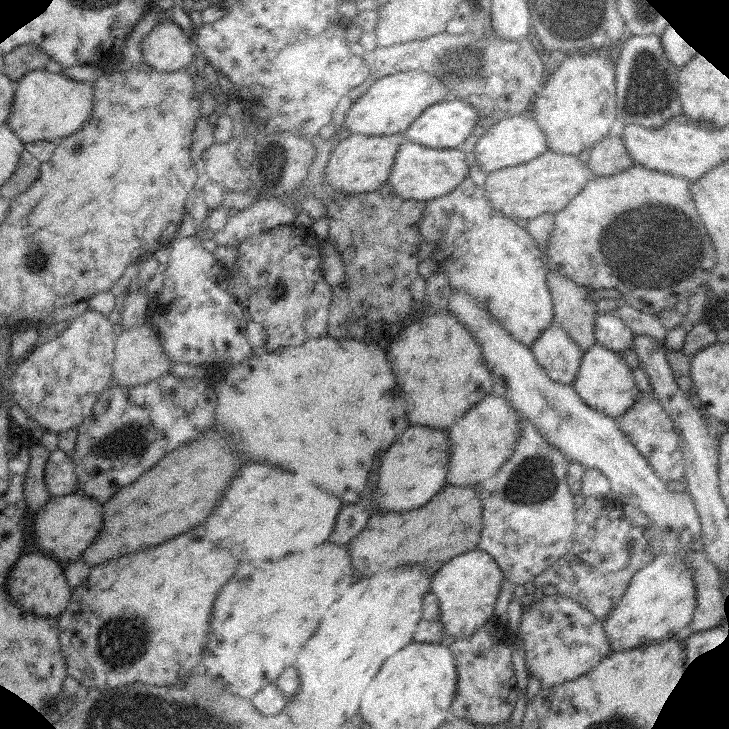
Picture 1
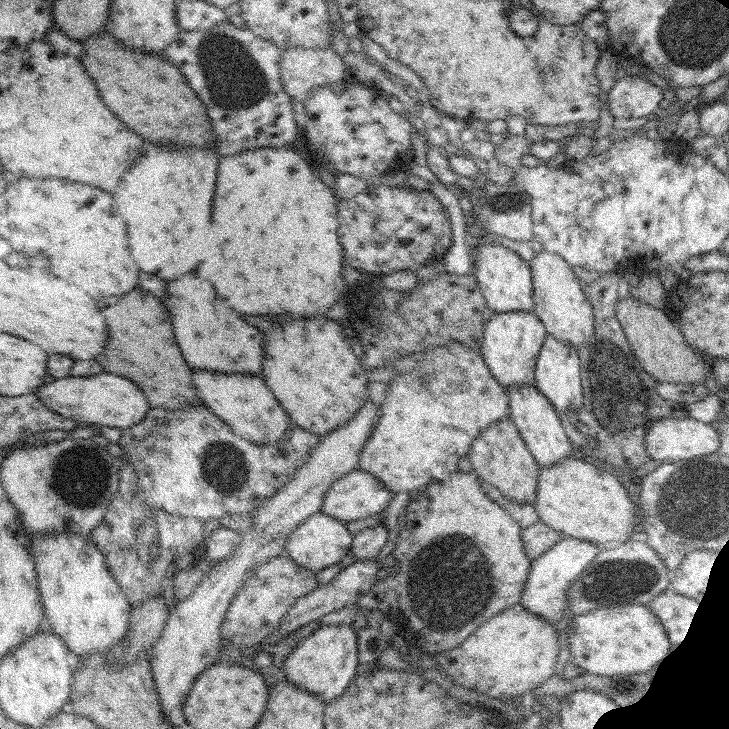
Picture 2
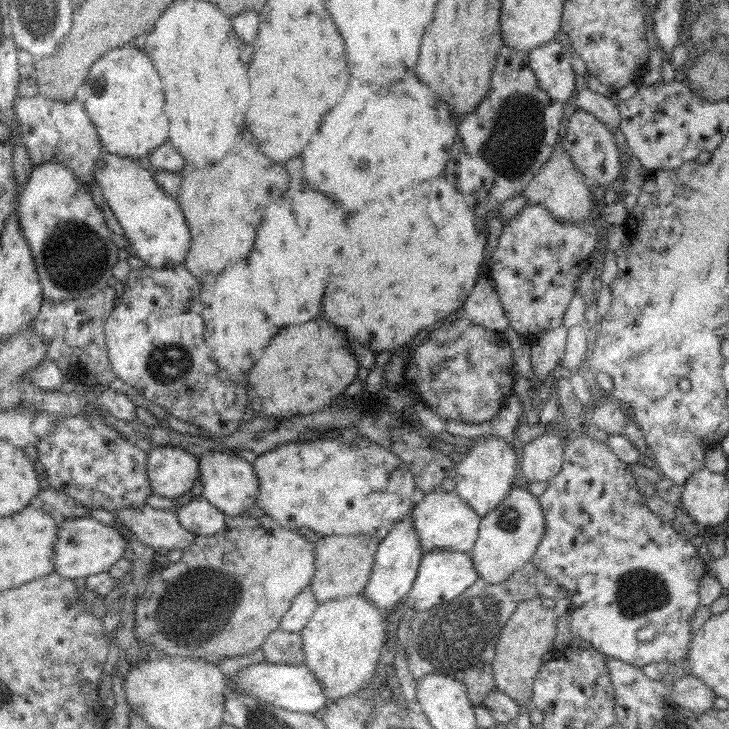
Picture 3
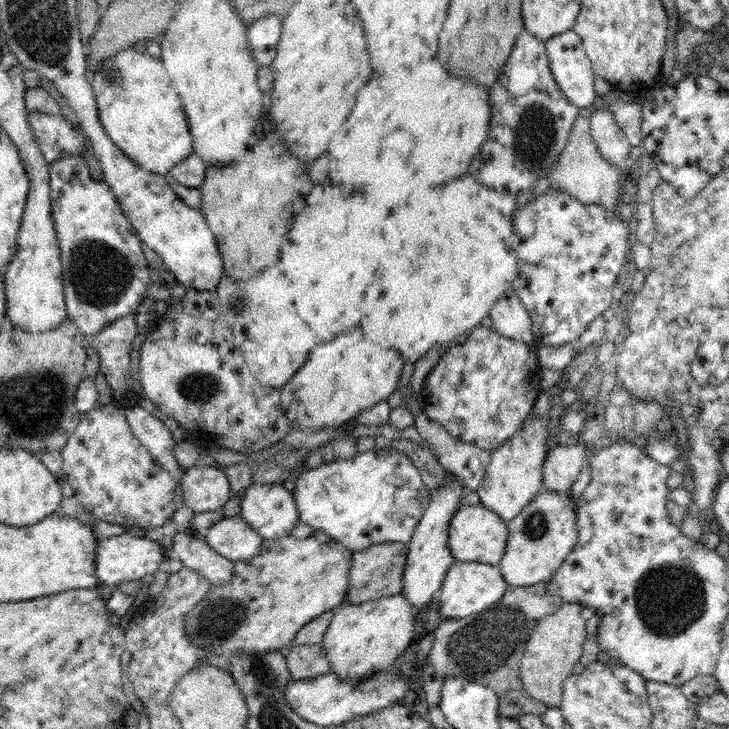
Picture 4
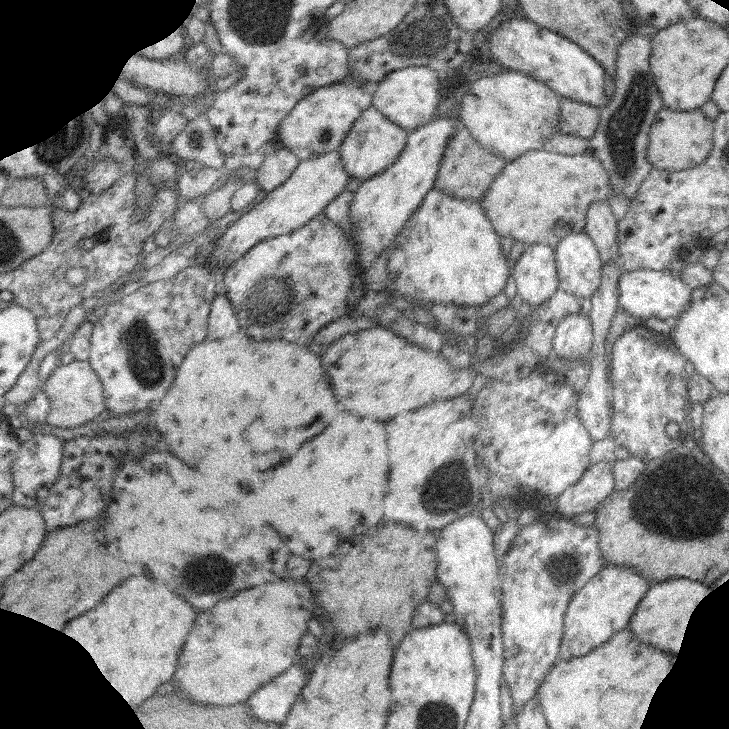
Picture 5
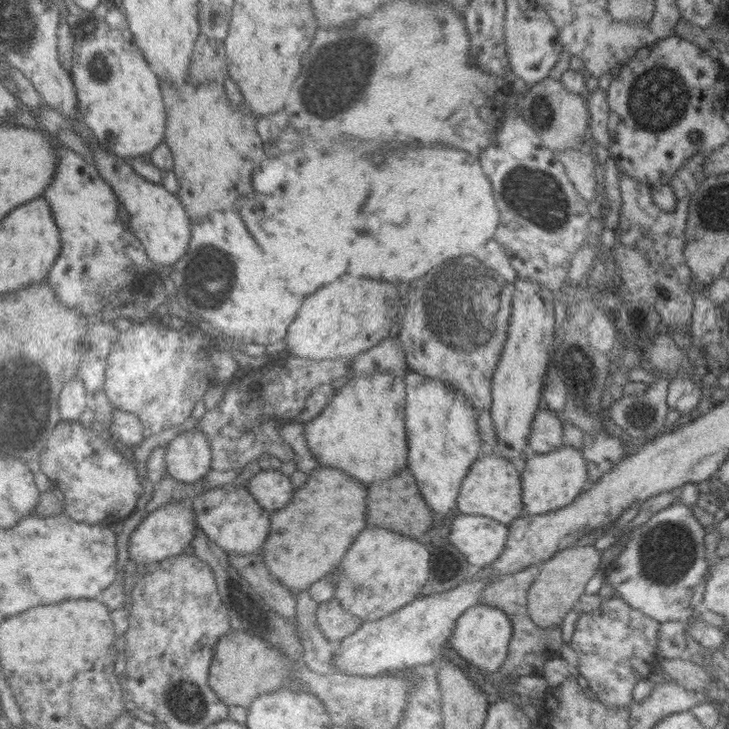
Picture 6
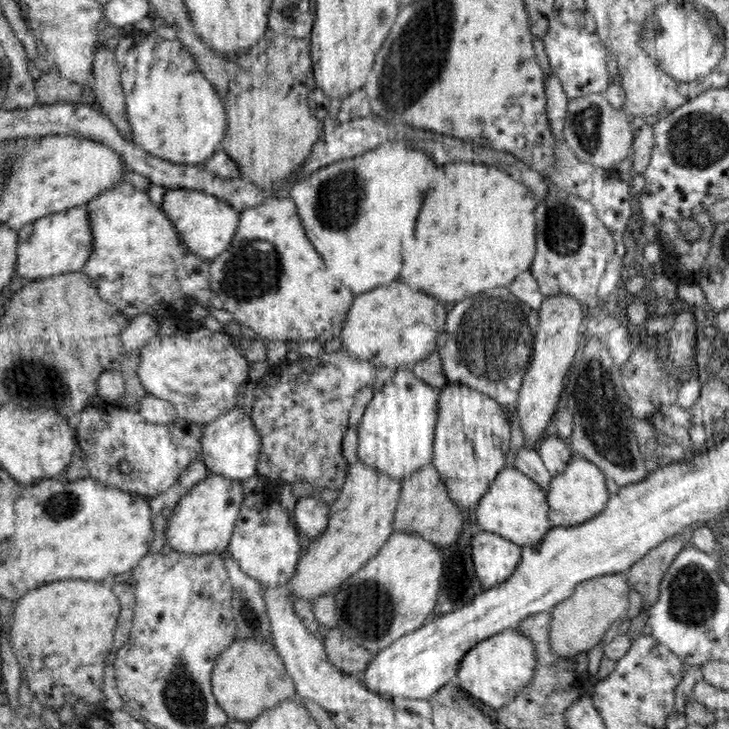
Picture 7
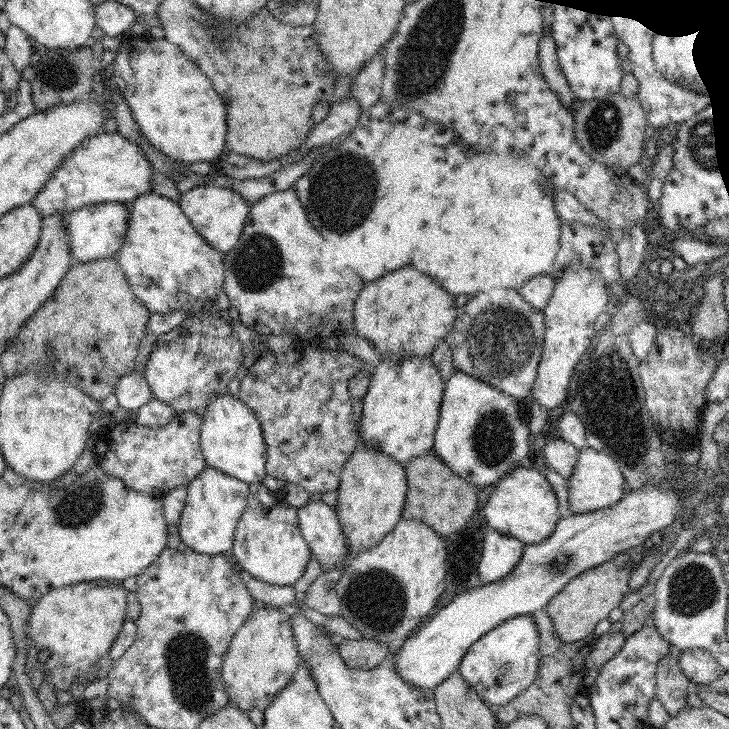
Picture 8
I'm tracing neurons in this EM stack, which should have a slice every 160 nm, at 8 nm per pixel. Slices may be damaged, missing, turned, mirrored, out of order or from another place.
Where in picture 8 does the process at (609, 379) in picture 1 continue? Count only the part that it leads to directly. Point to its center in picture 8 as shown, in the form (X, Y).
(232, 442)

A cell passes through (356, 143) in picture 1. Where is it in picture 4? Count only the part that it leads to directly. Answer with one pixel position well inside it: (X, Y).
(514, 477)

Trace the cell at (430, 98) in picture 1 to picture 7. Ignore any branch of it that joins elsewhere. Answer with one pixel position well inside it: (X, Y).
(582, 489)

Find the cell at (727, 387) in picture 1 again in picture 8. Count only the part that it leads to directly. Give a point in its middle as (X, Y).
(214, 503)

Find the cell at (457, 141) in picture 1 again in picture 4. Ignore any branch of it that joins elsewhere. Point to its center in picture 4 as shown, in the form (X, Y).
(470, 587)

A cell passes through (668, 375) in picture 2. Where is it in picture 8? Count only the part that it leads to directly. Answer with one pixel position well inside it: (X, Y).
(589, 598)

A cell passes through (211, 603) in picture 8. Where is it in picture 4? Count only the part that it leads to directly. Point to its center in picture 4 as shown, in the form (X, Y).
(161, 651)

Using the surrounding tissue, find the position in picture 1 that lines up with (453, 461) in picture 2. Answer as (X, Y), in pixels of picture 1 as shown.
(513, 239)

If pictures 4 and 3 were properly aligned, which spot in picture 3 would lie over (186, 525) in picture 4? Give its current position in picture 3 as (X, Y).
(163, 503)

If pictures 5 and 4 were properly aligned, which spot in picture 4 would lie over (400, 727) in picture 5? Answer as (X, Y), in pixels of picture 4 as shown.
(154, 58)

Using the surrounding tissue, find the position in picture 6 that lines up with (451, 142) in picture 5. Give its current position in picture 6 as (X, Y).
(411, 530)

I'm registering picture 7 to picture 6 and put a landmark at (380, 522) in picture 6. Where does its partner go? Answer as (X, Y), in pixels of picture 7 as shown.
(394, 545)

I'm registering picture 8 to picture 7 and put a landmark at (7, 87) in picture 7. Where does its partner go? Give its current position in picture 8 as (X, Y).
(5, 90)

